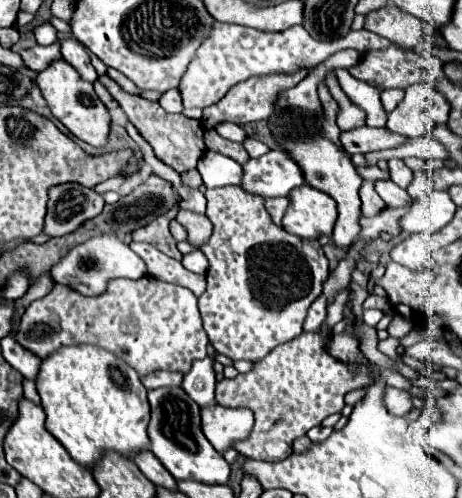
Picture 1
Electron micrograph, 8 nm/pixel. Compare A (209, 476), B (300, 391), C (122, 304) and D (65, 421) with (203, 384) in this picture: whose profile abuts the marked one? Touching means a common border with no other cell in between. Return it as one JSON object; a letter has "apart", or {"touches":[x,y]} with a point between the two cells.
{"A":{"touches":[190,397]},"B":{"touches":[214,392]},"C":{"touches":[192,363]},"D":"apart"}

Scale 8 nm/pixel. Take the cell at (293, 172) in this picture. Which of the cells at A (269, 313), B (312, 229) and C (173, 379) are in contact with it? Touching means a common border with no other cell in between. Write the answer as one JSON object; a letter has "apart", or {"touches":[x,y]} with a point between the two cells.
{"A":{"touches":[249,192]},"B":{"touches":[294,189]},"C":"apart"}

